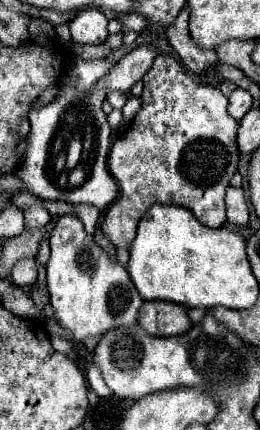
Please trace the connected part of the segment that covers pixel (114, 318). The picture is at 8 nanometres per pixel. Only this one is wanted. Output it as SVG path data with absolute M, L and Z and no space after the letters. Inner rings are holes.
M58 218L50 234L50 250L52 254L46 266L50 306L54 308L56 322L70 330L78 342L138 322L142 300L136 294L126 268L114 256L108 256L90 234L86 234L78 218Z

